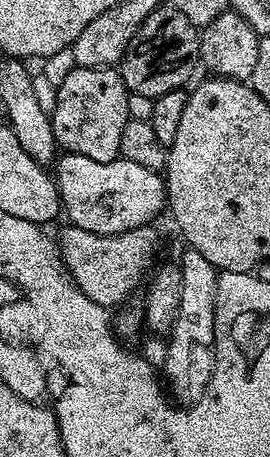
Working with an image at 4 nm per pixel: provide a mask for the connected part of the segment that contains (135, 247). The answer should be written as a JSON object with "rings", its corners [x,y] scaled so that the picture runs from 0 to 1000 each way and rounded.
{"rings":[[[270,492],[248,499],[230,514],[230,532],[222,523],[230,582],[244,586],[248,602],[311,641],[311,650],[356,659],[356,667],[433,674],[444,667],[433,663],[493,641],[522,602],[544,600],[541,582],[585,540],[581,501],[570,492],[544,492],[441,514],[359,514]]]}

